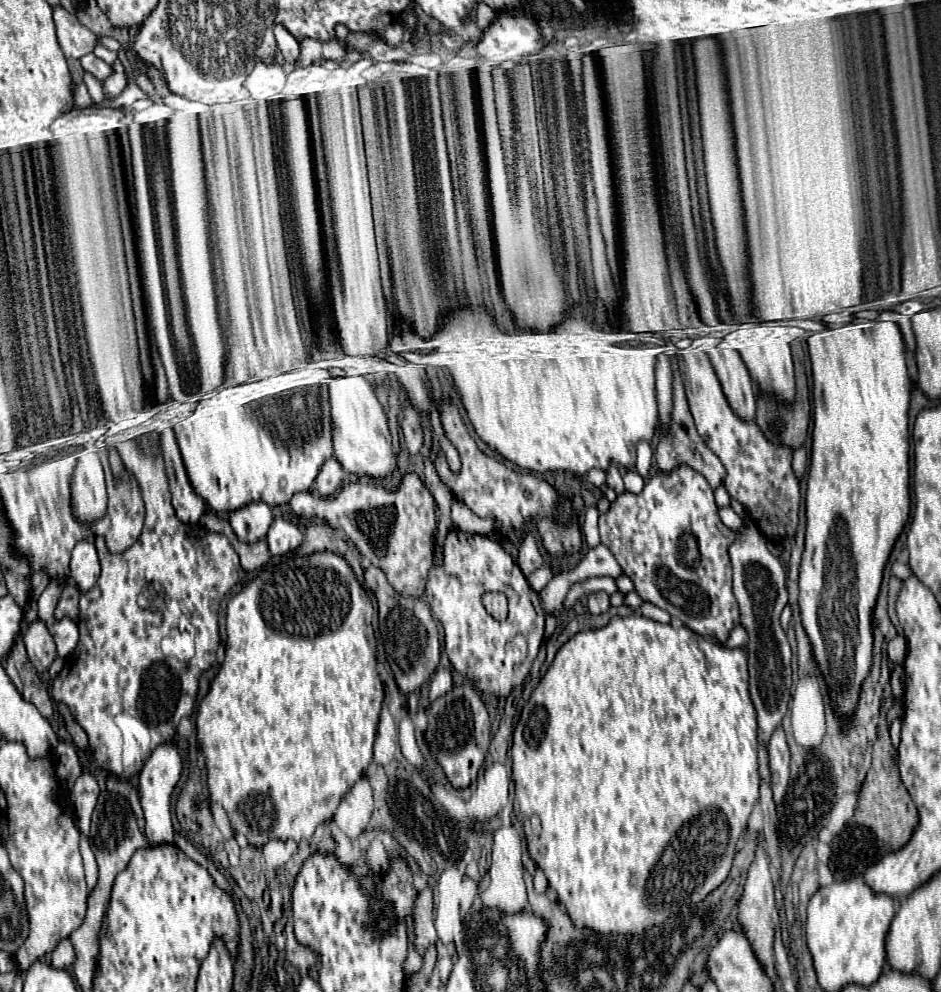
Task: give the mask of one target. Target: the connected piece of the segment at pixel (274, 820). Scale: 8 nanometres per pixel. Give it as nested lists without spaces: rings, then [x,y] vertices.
[[[317,552],[311,556],[291,556],[279,570],[275,566],[263,570],[255,580],[251,580],[239,594],[235,594],[227,604],[227,650],[225,660],[217,676],[209,684],[209,692],[197,706],[197,742],[205,756],[207,768],[207,790],[211,804],[221,804],[229,816],[231,830],[243,834],[249,844],[261,848],[267,840],[311,840],[315,828],[333,818],[337,804],[349,792],[349,788],[363,776],[363,770],[373,760],[373,742],[377,732],[377,720],[383,706],[383,684],[377,676],[375,658],[375,638],[373,638],[373,602],[369,594],[359,586],[351,568],[345,560],[331,552]]]

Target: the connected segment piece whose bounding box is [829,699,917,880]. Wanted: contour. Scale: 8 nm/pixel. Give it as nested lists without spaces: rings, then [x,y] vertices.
[[[887,699],[880,710],[879,726],[877,726],[877,740],[873,742],[873,752],[871,752],[871,766],[873,770],[869,770],[863,786],[861,786],[861,792],[859,792],[859,802],[857,802],[857,808],[855,808],[855,814],[853,818],[849,820],[849,824],[843,828],[841,834],[835,836],[831,848],[833,848],[833,858],[831,858],[831,870],[833,870],[833,876],[837,880],[849,880],[849,878],[855,878],[859,876],[863,870],[867,870],[869,866],[873,866],[877,860],[881,860],[885,854],[889,852],[897,852],[899,848],[903,848],[915,826],[917,826],[917,808],[915,804],[911,802],[911,796],[909,792],[905,790],[905,786],[901,784],[901,778],[899,778],[899,772],[897,772],[897,752],[895,748],[891,746],[891,738],[889,738],[889,730],[885,726],[885,717],[887,711],[892,707],[892,700]]]

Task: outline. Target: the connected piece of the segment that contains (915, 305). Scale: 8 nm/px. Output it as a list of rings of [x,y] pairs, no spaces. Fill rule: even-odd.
[[[907,300],[907,302],[901,302],[895,310],[897,310],[897,312],[903,312],[903,314],[907,314],[907,316],[913,316],[915,312],[925,310],[925,304],[923,304],[921,300]]]

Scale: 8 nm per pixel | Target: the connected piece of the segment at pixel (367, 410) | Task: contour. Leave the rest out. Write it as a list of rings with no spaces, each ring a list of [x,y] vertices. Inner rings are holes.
[[[363,376],[331,378],[329,402],[331,402],[333,450],[343,470],[349,474],[357,474],[357,476],[367,474],[379,480],[395,472],[397,464],[395,464],[395,454],[391,446],[391,434],[387,428],[387,416],[375,396],[373,386]]]

